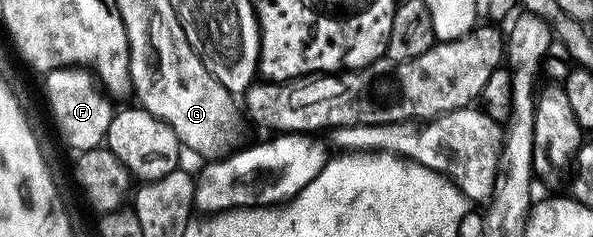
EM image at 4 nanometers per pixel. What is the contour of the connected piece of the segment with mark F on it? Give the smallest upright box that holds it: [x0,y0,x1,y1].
[42,66,114,153]

